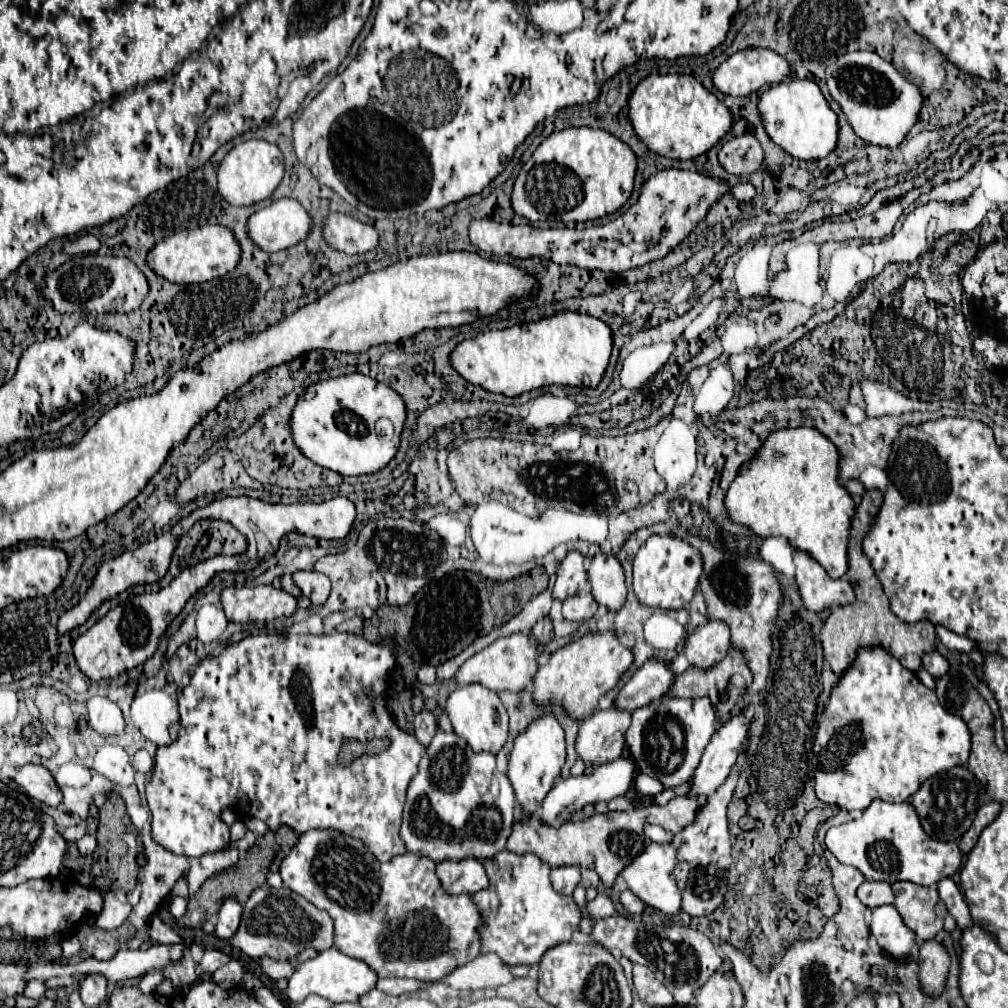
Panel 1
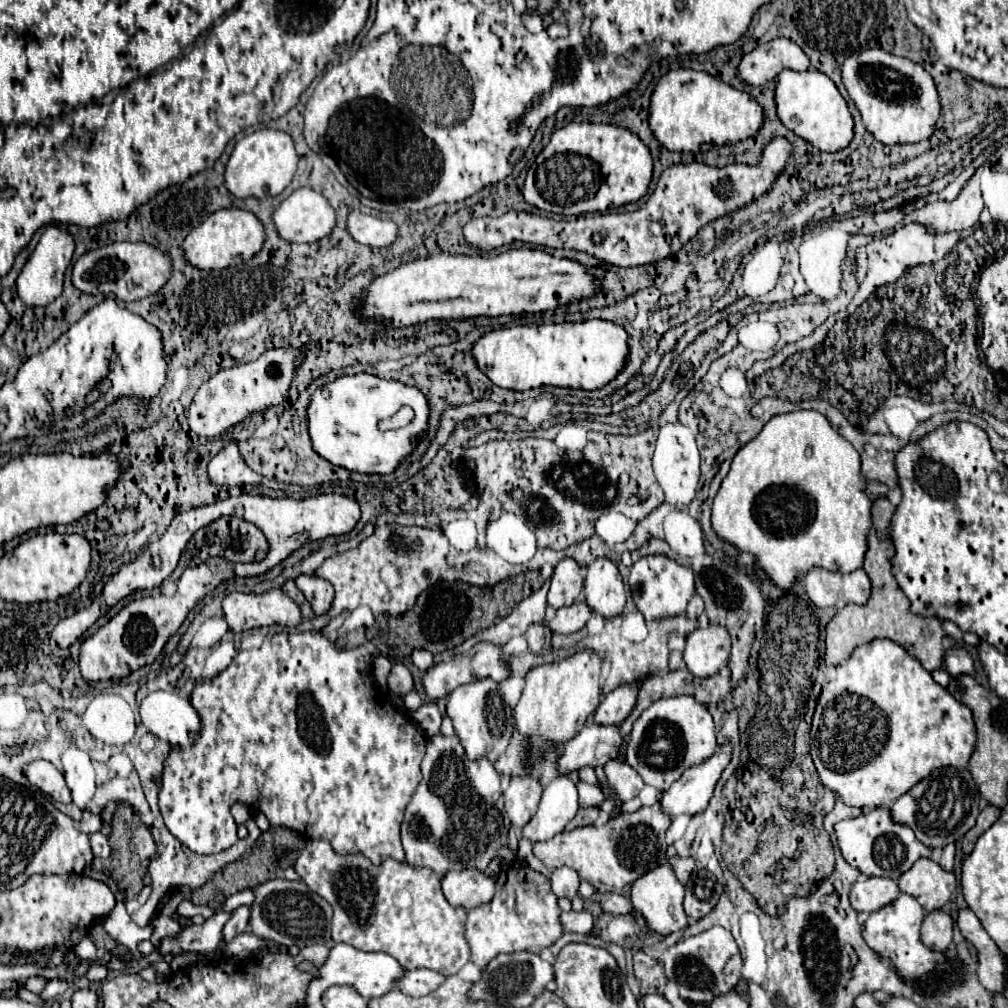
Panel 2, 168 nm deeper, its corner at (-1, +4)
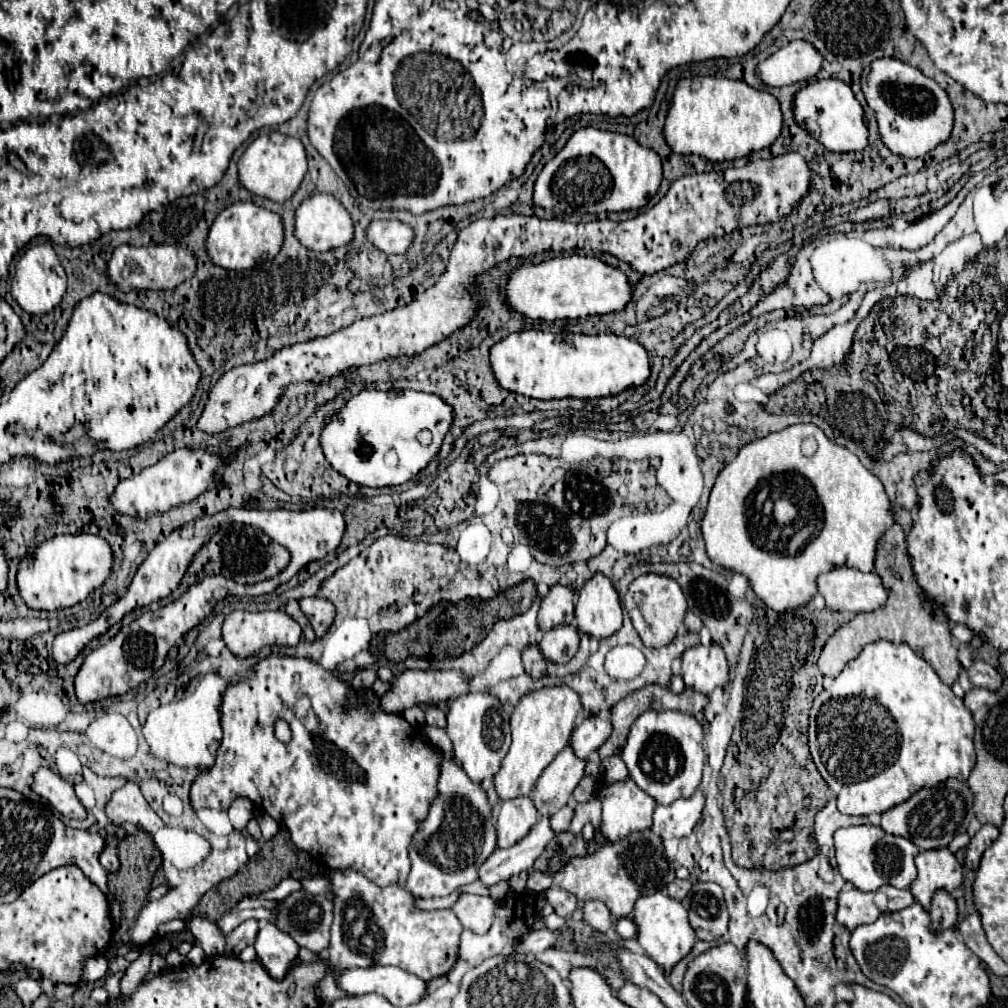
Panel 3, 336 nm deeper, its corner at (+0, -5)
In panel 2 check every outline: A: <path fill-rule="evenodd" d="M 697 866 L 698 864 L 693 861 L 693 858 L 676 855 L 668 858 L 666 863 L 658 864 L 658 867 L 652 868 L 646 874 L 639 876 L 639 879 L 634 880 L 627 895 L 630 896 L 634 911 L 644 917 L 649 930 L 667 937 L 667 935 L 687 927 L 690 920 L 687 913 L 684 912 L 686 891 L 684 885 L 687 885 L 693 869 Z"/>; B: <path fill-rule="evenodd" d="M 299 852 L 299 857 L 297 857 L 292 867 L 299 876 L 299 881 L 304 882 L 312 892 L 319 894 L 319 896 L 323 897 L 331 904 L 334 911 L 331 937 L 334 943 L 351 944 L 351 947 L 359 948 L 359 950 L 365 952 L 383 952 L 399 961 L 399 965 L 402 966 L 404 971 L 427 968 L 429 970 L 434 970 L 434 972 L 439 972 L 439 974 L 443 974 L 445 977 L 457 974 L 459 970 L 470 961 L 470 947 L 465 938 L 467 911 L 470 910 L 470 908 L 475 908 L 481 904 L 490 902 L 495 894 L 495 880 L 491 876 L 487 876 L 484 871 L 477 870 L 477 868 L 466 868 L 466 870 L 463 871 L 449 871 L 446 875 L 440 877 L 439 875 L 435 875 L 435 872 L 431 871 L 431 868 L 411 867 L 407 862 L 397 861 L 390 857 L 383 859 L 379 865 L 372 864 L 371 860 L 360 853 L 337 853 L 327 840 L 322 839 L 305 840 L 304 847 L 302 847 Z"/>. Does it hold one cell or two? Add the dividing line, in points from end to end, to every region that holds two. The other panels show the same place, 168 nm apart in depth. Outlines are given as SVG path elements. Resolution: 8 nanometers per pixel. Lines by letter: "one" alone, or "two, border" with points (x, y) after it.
A: two, border (667, 861), (675, 877), (683, 885)
B: two, border (440, 877), (440, 888), (444, 897), (453, 905), (461, 905), (466, 911)

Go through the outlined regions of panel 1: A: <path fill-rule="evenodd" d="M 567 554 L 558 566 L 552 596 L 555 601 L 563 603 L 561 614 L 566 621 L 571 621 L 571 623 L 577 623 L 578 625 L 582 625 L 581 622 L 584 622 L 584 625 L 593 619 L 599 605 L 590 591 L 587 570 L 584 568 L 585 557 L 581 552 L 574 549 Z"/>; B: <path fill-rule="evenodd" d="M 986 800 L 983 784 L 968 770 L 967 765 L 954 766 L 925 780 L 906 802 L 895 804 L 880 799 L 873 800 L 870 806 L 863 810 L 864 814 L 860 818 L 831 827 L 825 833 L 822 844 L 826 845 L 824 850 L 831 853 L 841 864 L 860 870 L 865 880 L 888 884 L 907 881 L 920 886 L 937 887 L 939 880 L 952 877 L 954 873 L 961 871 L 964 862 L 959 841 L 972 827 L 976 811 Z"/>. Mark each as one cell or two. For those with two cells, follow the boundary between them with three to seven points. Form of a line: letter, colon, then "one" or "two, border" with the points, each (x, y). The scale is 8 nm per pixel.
A: two, border (589, 590), (571, 595), (563, 602)
B: two, border (908, 801), (917, 815), (922, 830), (927, 835), (940, 841), (953, 840), (958, 843)

